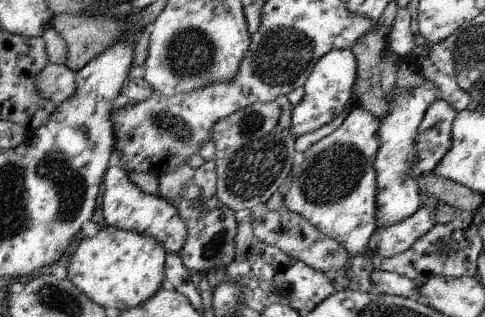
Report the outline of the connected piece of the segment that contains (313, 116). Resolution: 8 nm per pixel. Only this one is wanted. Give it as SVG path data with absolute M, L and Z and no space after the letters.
M350 49L330 51L314 68L310 79L303 86L305 93L302 100L294 106L292 114L292 133L297 140L302 135L320 130L334 119L358 108L355 101L355 83L358 76L357 57Z

